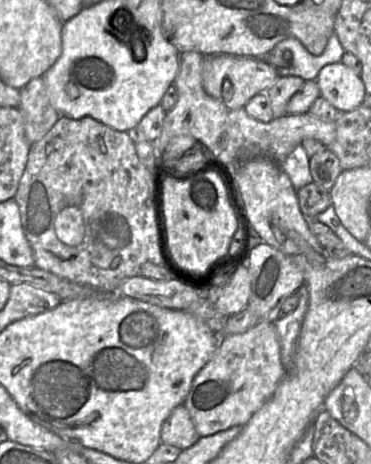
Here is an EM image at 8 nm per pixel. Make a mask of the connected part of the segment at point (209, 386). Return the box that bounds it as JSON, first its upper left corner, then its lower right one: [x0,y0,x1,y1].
[184,322,286,437]

